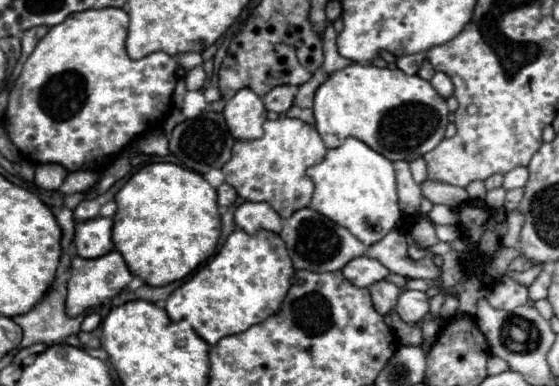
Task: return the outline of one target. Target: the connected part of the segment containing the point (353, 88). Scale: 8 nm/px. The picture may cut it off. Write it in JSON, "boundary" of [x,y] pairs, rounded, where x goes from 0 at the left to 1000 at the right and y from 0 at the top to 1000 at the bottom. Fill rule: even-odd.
{"boundary":[[[673,148],[667,168],[631,161],[596,187],[571,223],[560,264],[564,332],[585,383],[603,383],[617,358],[631,352],[696,415],[728,415],[732,373],[732,420],[746,415],[792,363],[803,316],[796,254],[746,192],[728,197],[714,176],[689,176],[694,166],[682,148]]]}

